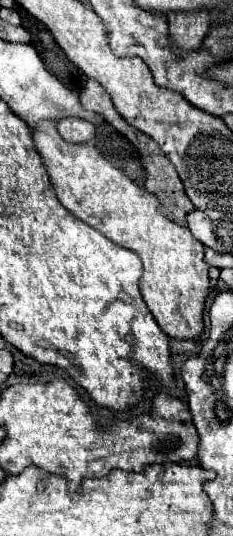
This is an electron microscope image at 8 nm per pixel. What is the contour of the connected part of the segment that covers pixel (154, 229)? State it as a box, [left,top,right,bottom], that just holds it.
[32,120,208,338]

